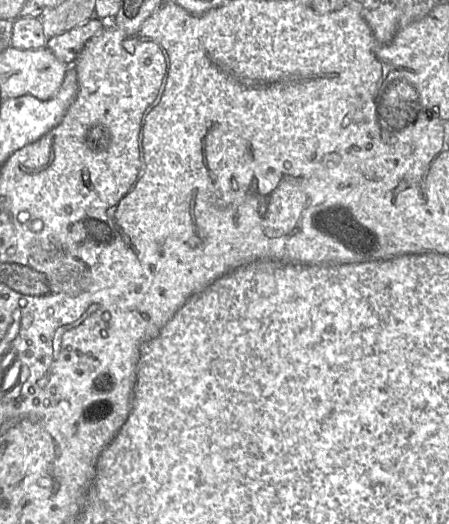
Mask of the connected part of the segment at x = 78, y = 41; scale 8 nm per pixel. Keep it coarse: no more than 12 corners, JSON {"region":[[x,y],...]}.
{"region":[[94,16],[47,39],[61,62],[71,64],[109,21]]}

